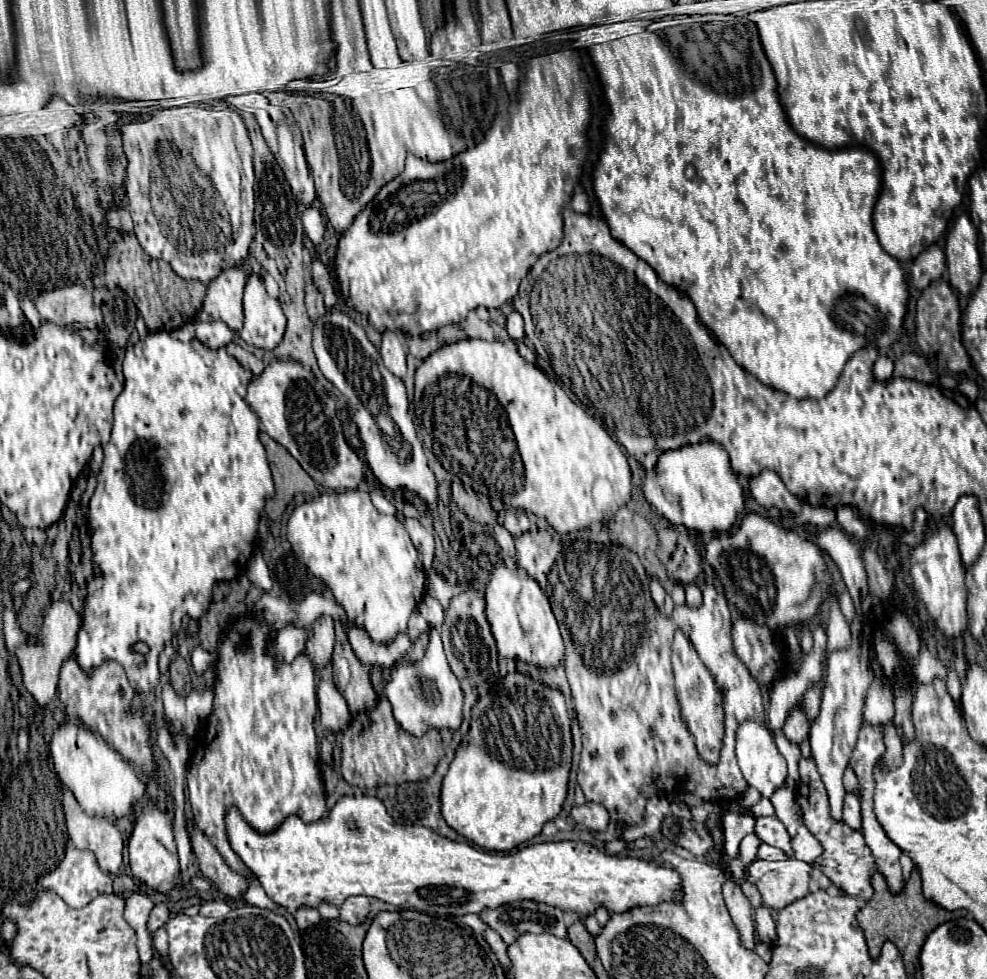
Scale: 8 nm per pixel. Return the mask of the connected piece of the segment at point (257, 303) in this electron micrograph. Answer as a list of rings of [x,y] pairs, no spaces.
[[[251,273],[245,285],[245,327],[241,339],[247,345],[275,349],[285,333],[285,315],[277,299],[269,297],[259,275]]]

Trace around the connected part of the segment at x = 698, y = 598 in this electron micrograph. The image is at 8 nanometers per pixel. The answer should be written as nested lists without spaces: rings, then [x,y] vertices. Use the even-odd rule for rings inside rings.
[[[685,585],[685,593],[687,593],[687,605],[689,607],[699,607],[701,605],[703,595],[701,595],[697,585]]]

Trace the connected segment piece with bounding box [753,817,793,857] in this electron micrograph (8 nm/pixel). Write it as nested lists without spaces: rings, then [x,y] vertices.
[[[757,817],[755,819],[755,831],[753,831],[763,843],[767,845],[773,845],[773,847],[779,847],[783,849],[789,857],[793,857],[793,851],[791,851],[791,839],[789,839],[789,833],[787,829],[783,827],[783,823],[777,819],[777,817]]]

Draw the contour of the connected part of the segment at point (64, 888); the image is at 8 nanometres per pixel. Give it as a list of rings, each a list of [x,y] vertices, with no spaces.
[[[71,843],[65,849],[65,859],[59,863],[59,867],[55,871],[51,871],[49,875],[45,875],[43,879],[39,879],[35,883],[35,891],[53,891],[57,893],[69,907],[81,909],[85,907],[89,901],[93,901],[95,897],[103,895],[103,893],[113,893],[113,879],[103,873],[97,865],[97,859],[93,857],[91,851],[77,851]]]

